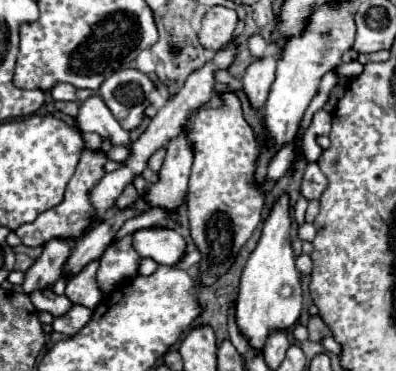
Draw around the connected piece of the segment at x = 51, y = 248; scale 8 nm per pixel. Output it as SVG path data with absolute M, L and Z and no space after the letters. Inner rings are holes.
M51 240L43 246L43 254L37 262L25 272L25 280L21 284L25 294L33 290L51 288L61 276L61 264L65 264L65 256L69 256L75 242L71 240Z

